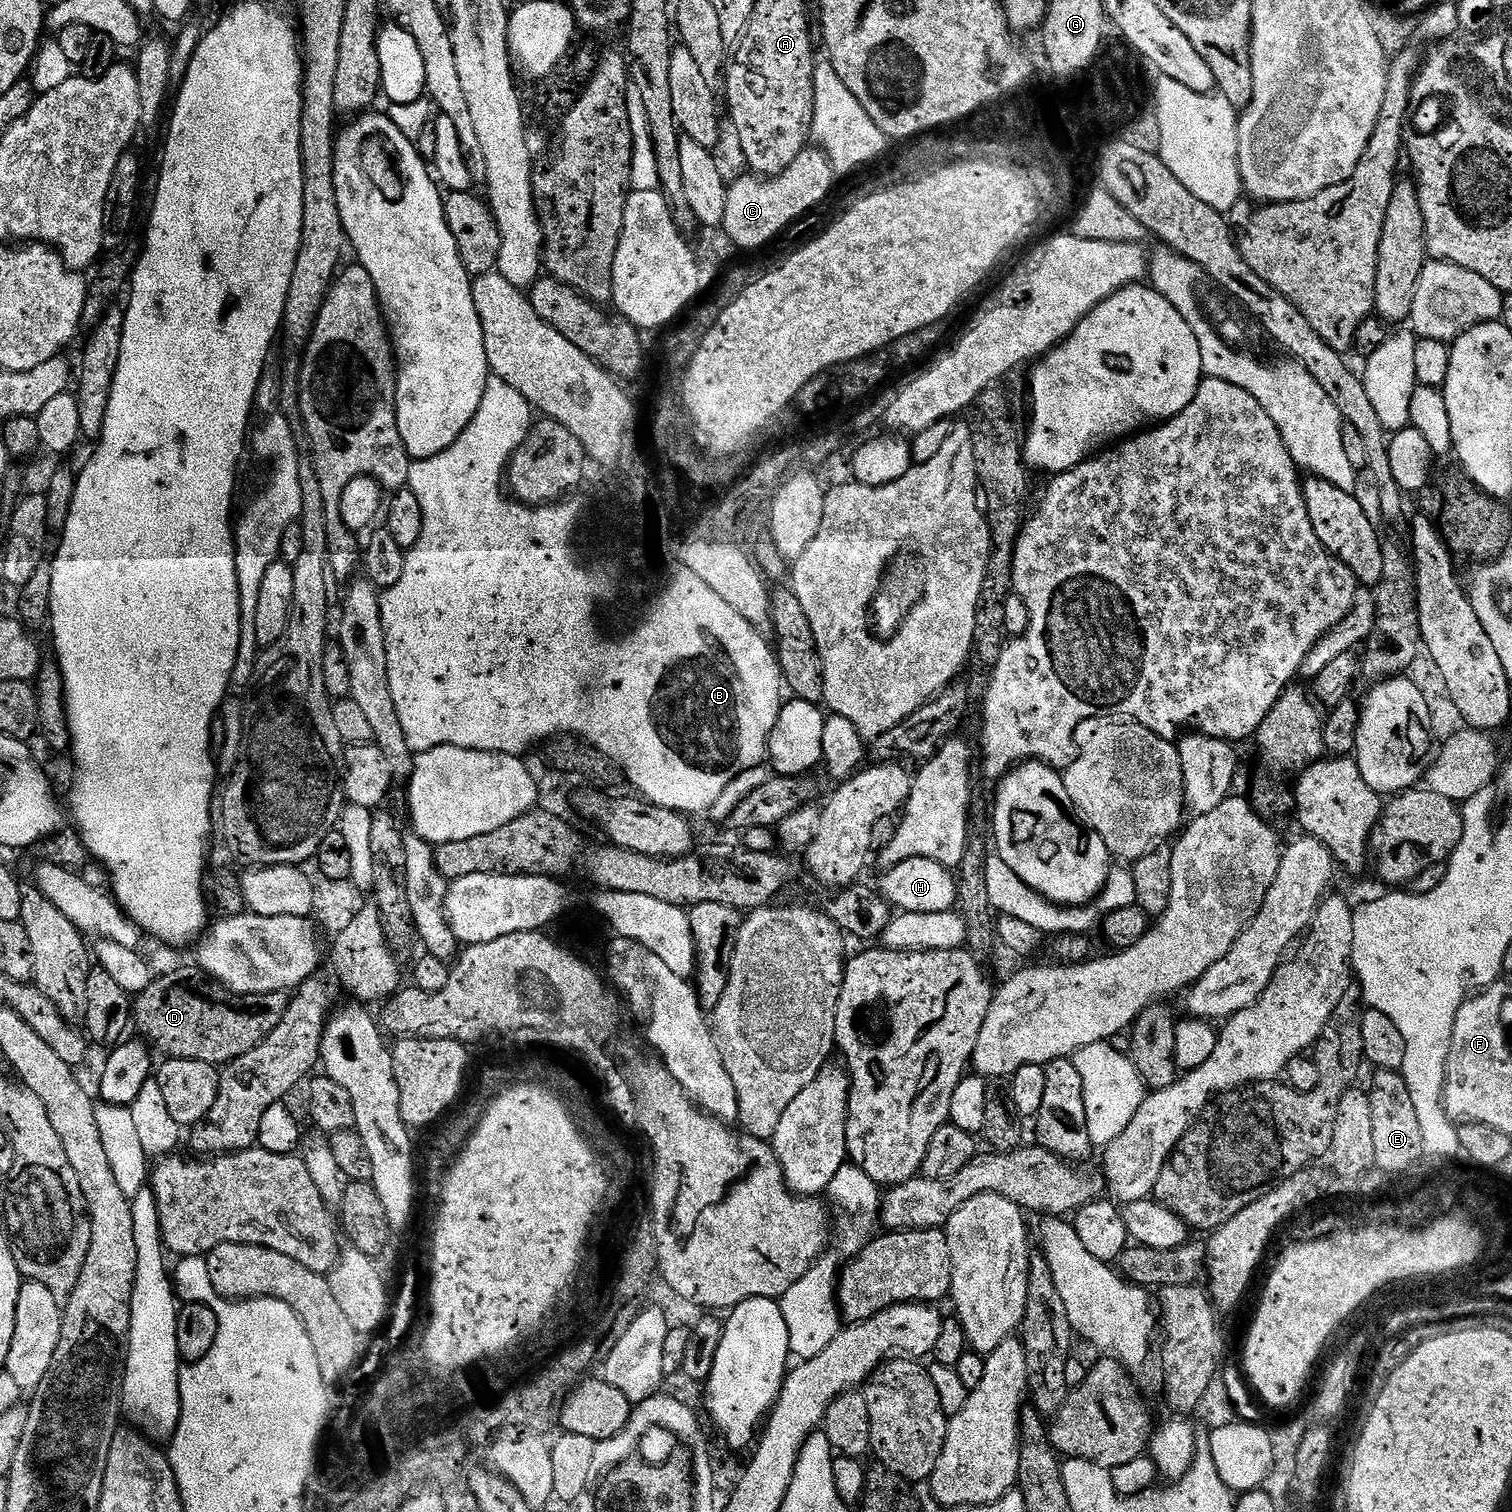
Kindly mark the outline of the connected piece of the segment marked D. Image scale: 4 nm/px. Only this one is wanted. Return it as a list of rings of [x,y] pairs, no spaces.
[[[199,967],[176,968],[173,972],[168,972],[165,976],[157,975],[152,984],[146,987],[146,990],[137,995],[134,1000],[134,1028],[145,1036],[143,1039],[157,1053],[165,1052],[165,1057],[173,1060],[190,1058],[194,1062],[206,1062],[223,1066],[232,1060],[237,1060],[242,1054],[254,1050],[265,1040],[282,1022],[282,1014],[286,1014],[288,1009],[289,997],[283,992],[267,992],[261,996],[237,996],[229,995],[228,1004],[220,996],[215,996],[212,992],[207,992],[203,988],[206,983],[206,977]]]

